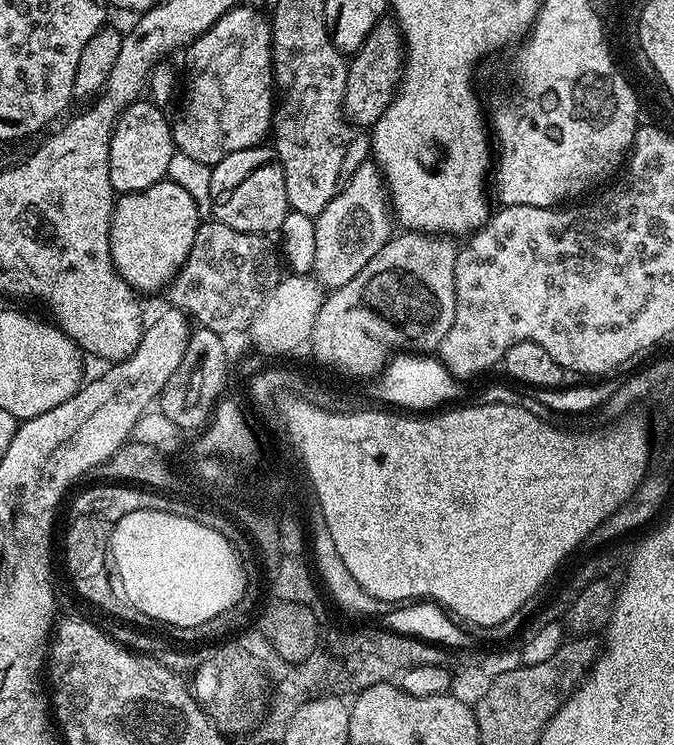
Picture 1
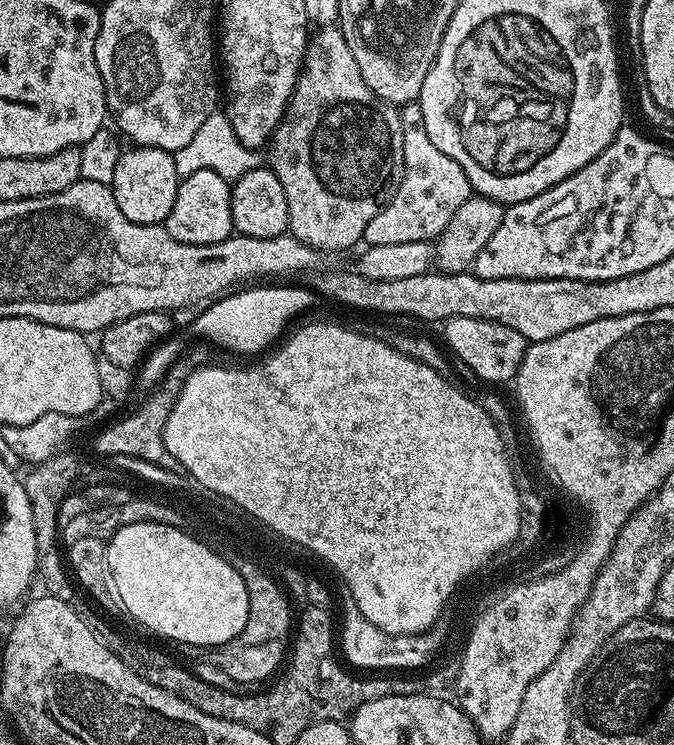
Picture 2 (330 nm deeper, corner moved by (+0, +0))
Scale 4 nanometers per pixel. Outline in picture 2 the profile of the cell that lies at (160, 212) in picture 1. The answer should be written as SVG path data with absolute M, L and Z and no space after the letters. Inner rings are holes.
M198 170L183 177L176 191L174 206L163 222L165 230L178 242L187 244L213 244L233 235L232 184L214 174L214 170Z

